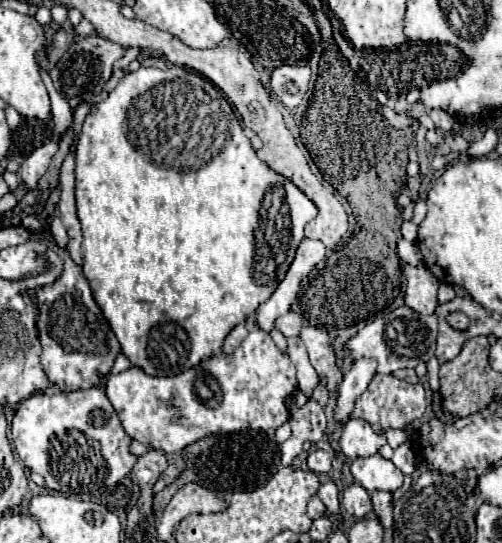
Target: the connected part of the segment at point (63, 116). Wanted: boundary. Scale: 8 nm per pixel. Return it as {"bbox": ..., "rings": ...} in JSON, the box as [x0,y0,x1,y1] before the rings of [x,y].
{"bbox":[42,70,72,134],"rings":[[[42,70],[42,80],[44,80],[44,84],[46,84],[48,90],[50,90],[50,100],[52,100],[52,120],[54,120],[54,124],[56,124],[56,130],[58,130],[60,134],[64,134],[64,132],[70,128],[70,124],[72,124],[72,110],[70,110],[68,102],[54,90],[52,80],[50,80],[50,76],[48,76],[46,70]]]}

